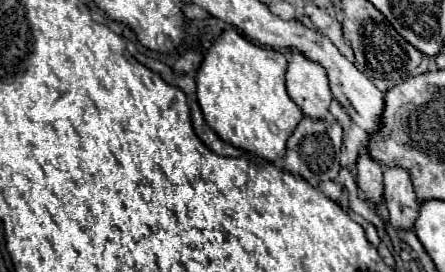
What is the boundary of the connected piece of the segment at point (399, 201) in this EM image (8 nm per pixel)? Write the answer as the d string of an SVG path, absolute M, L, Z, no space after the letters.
M385 168L385 204L395 230L413 230L419 216L419 200L413 192L409 172L403 168Z

